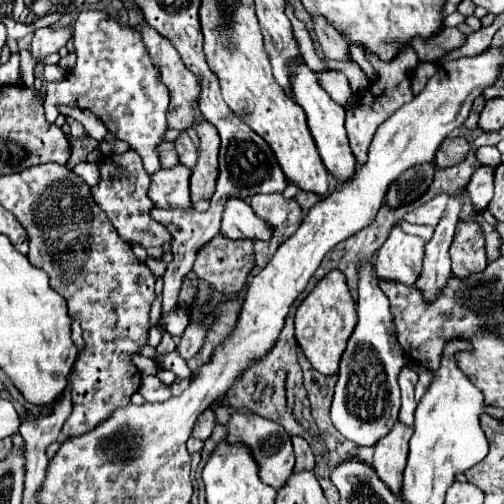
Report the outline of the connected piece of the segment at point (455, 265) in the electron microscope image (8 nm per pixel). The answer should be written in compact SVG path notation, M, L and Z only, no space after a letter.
M458 223L454 241L450 245L452 273L466 277L472 271L482 271L488 263L484 251L484 237L476 223Z

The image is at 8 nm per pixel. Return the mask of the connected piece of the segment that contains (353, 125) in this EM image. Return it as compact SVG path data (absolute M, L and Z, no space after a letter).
M408 45L400 47L396 57L390 59L390 61L376 59L376 55L372 55L372 51L366 51L366 59L372 63L372 67L376 71L376 79L372 81L368 91L358 99L358 103L352 105L350 109L346 109L346 131L348 131L348 139L350 139L350 149L352 149L354 157L358 159L358 163L366 161L366 153L368 153L368 147L370 147L370 141L372 141L376 129L396 109L400 109L404 103L414 99L414 93L412 93L412 73L414 73L414 69L418 65L418 55Z

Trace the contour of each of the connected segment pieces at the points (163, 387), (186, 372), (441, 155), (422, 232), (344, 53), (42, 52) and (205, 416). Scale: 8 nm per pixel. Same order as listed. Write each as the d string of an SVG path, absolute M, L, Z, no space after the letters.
M144 375L138 393L146 401L166 401L166 399L170 399L170 387L166 383L162 383L156 375Z
M174 351L174 353L168 353L168 355L162 355L158 359L158 363L164 367L164 369L170 369L176 377L188 377L190 379L193 376L193 372L188 369L186 361Z
M448 137L444 139L444 143L440 143L434 157L434 165L436 167L458 165L460 161L466 159L468 153L470 153L470 143L464 137Z
M402 221L402 229L410 235L418 235L422 237L424 241L430 241L432 239L432 233L434 233L434 227L428 227L428 225L410 225L406 221Z
M310 15L310 17L314 23L314 33L318 37L322 53L336 61L346 59L348 57L348 41L344 37L340 37L338 31L326 19L320 19L320 15Z
M38 29L32 39L32 57L36 63L44 61L50 53L56 53L60 47L66 45L66 41L72 37L70 29Z
M206 409L206 411L198 417L198 421L196 421L196 425L194 425L194 429L192 429L192 437L194 437L194 439L202 439L202 441L206 441L206 439L210 437L212 429L214 429L214 423L216 423L214 413Z

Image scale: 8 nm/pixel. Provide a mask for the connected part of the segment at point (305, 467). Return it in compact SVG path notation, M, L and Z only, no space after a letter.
M298 435L292 437L292 445L294 445L294 453L296 453L294 471L298 471L298 473L312 471L314 469L314 455L312 455L310 445L302 437L298 437Z

